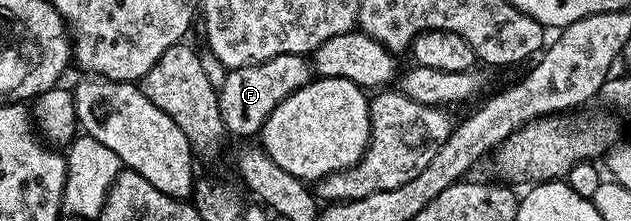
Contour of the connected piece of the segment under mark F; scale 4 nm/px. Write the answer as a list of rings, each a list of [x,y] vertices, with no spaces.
[[[286,53],[258,65],[246,65],[242,69],[229,71],[226,81],[218,88],[218,109],[222,113],[224,130],[229,136],[259,136],[270,113],[298,89],[302,89],[314,78],[314,68],[305,56]]]

